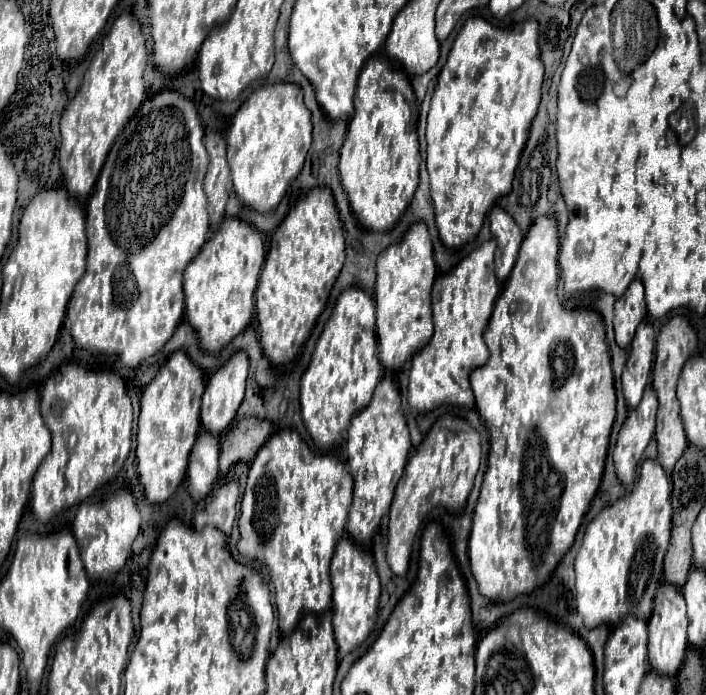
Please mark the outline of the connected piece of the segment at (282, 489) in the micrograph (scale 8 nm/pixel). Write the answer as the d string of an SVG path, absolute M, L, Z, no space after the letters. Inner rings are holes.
M294 429L276 431L262 451L254 457L248 473L248 485L242 497L242 513L238 519L240 543L238 549L244 557L258 559L270 569L270 577L276 589L278 623L284 635L290 635L296 623L308 613L322 613L330 609L332 603L332 583L330 583L330 559L336 543L344 535L348 507L352 499L350 469L338 457L314 455L308 445L300 439Z

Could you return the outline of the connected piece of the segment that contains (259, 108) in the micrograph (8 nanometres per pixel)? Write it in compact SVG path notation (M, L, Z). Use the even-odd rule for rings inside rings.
M296 83L262 85L232 119L226 137L232 185L238 199L256 211L274 209L304 165L312 143L312 115L302 97L302 87Z

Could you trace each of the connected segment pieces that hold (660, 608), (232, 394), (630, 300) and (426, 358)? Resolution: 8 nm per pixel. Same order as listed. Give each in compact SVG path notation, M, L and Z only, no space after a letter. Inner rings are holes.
M662 583L654 595L652 615L648 619L648 659L650 667L662 675L676 675L686 655L686 603L678 587Z
M236 351L218 371L210 375L200 411L200 421L206 431L222 435L234 421L236 411L244 397L246 377L248 377L246 351Z
M636 279L626 289L626 295L616 299L614 309L614 331L616 331L616 343L626 349L634 337L636 327L646 317L646 293L642 287L642 281Z
M494 239L482 243L476 251L464 257L450 273L439 275L432 289L432 321L434 335L424 349L412 357L408 405L414 413L426 413L438 405L472 407L474 395L468 375L474 367L486 363L488 349L482 341L482 331L492 315L494 301L500 293L500 283L494 273Z

